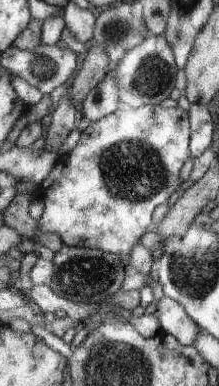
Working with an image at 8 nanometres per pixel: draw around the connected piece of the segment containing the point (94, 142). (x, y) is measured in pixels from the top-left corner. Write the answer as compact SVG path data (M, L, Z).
M143 105L139 108L122 106L115 112L104 116L101 120L91 122L81 133L81 138L79 138L75 148L66 155L59 157L59 160L55 162L55 166L53 166L53 170L49 172L49 176L42 180L39 185L41 188L45 188L45 192L43 192L43 204L45 207L41 217L37 220L39 222L39 232L57 234L61 238L61 242L70 247L92 248L117 254L117 256L121 256L123 266L129 266L130 256L127 256L127 254L129 254L129 250L133 246L137 245L139 236L145 232L147 224L151 222L153 208L157 204L161 204L161 202L165 202L173 194L173 190L179 186L179 170L185 164L185 160L189 160L189 156L191 156L191 152L189 152L189 117L190 114L187 114L185 110L181 110L179 106L167 109L162 108L160 105Z

